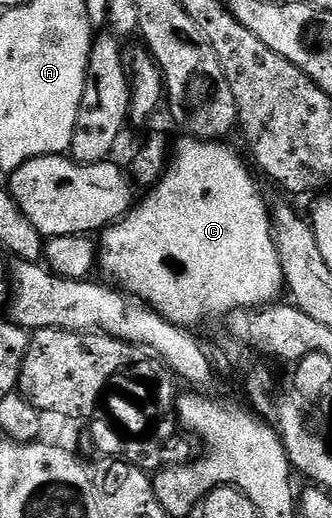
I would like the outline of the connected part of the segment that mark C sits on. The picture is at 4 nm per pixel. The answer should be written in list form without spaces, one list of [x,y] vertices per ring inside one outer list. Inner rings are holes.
[[[182,135],[181,141],[174,143],[171,148],[169,163],[165,165],[165,172],[157,179],[157,183],[144,193],[145,197],[138,199],[133,207],[115,224],[100,233],[99,243],[95,248],[95,264],[105,276],[110,276],[112,283],[118,289],[124,290],[128,295],[138,299],[142,304],[154,308],[167,322],[177,324],[181,328],[196,329],[196,324],[204,320],[213,320],[216,316],[225,318],[230,312],[238,308],[259,308],[262,305],[272,305],[277,296],[285,288],[283,268],[279,262],[277,247],[273,241],[273,221],[271,219],[270,205],[265,205],[253,176],[249,173],[250,165],[241,161],[241,156],[233,148],[228,148],[225,142],[206,142],[198,140],[196,136]]]

